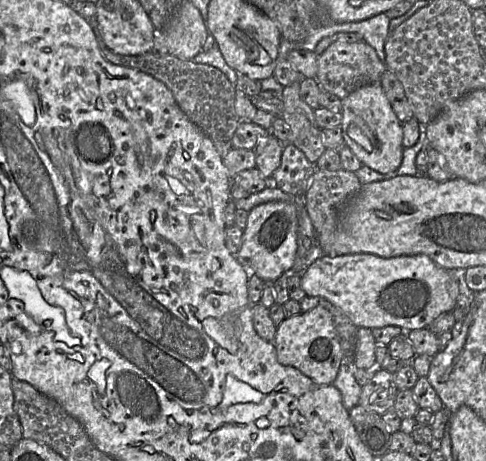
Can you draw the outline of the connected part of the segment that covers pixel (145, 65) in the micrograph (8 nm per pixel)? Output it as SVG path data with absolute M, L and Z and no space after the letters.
M95 19L87 20L92 27L103 57L112 64L137 69L163 82L172 92L177 104L186 116L207 135L215 148L223 156L233 148L232 138L242 119L235 110L235 85L218 68L193 60L180 59L174 55L154 56L121 55L114 53L104 44Z

